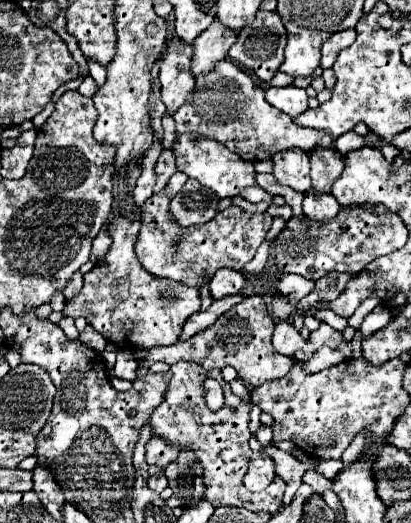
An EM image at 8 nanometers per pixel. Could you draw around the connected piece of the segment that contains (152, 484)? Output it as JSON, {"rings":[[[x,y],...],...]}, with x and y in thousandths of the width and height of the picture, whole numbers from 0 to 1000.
{"rings":[[[384,902],[384,906],[360,914],[360,933],[375,937],[375,941],[394,941],[404,929],[409,929],[409,918],[404,918],[399,902]]]}

